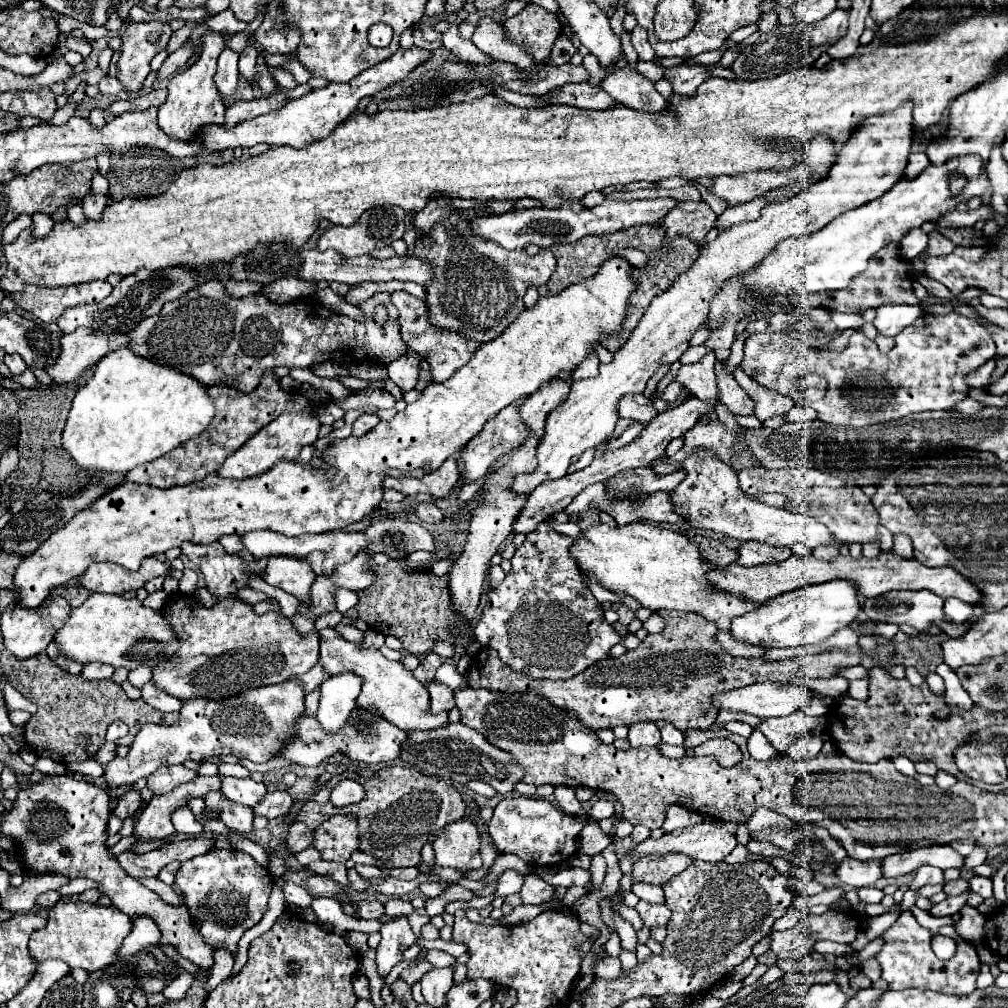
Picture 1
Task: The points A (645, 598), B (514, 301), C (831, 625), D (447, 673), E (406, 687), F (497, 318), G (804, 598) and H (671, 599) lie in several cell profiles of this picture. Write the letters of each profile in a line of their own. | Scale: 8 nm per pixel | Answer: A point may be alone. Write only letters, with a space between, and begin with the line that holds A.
A H
B F
C G
D
E

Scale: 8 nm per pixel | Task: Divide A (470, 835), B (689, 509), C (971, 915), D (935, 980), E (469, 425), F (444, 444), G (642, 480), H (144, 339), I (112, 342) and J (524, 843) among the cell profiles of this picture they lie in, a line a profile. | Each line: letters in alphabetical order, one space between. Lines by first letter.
A
B
C
D
E F
G
H
I
J

